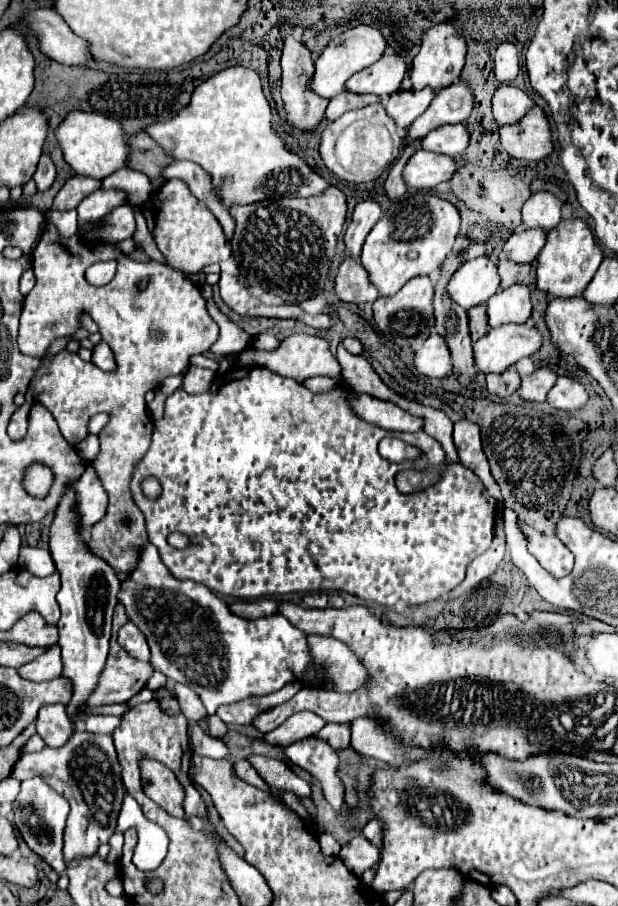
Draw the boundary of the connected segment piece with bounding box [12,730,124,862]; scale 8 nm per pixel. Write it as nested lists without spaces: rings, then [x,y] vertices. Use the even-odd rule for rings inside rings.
[[[76,730],[74,736],[68,740],[68,744],[58,750],[44,748],[36,754],[24,752],[20,756],[18,764],[14,766],[12,776],[18,780],[26,780],[26,778],[34,778],[34,776],[46,778],[50,782],[50,786],[54,786],[54,790],[58,790],[58,794],[62,794],[70,802],[70,816],[68,816],[66,830],[64,830],[64,860],[66,862],[72,862],[74,858],[86,858],[86,854],[96,854],[98,846],[108,842],[108,838],[114,834],[116,818],[118,818],[122,798],[124,798],[124,786],[122,786],[122,778],[120,778],[120,764],[116,758],[112,736],[96,736],[96,734],[90,734],[84,730]]]

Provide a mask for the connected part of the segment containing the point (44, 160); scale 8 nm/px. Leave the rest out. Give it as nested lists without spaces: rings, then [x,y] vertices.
[[[42,154],[40,162],[38,162],[38,170],[34,174],[34,182],[36,182],[38,192],[46,192],[54,184],[54,178],[56,178],[56,168],[54,168],[52,160],[46,154]]]

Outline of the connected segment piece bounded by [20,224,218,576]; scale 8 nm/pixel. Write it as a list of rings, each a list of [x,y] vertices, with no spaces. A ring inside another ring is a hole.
[[[48,224],[40,236],[38,246],[32,252],[32,258],[34,258],[34,274],[38,276],[38,282],[26,296],[26,306],[20,316],[20,330],[62,328],[64,324],[70,324],[68,328],[76,328],[78,316],[82,312],[90,312],[92,320],[100,326],[102,340],[106,340],[114,352],[116,370],[104,372],[104,370],[98,370],[98,366],[94,366],[92,362],[80,360],[77,353],[71,353],[67,349],[60,351],[38,372],[44,376],[40,376],[34,382],[34,396],[36,396],[36,400],[40,400],[40,404],[44,404],[52,412],[62,436],[71,446],[76,446],[86,438],[86,434],[88,434],[86,424],[88,424],[90,416],[94,416],[98,412],[106,412],[110,416],[108,424],[98,434],[100,452],[90,462],[90,466],[94,466],[94,470],[108,494],[108,508],[106,508],[106,516],[92,526],[90,540],[86,544],[90,546],[90,550],[94,550],[94,554],[98,554],[102,560],[110,562],[110,566],[114,566],[114,570],[118,570],[118,574],[124,576],[136,564],[134,550],[138,550],[140,546],[144,546],[148,542],[146,528],[144,528],[144,516],[136,508],[136,504],[130,496],[130,488],[128,488],[134,462],[138,462],[140,456],[144,456],[144,452],[148,450],[152,441],[154,426],[146,412],[144,394],[148,390],[156,390],[164,378],[176,376],[182,370],[186,370],[192,354],[202,354],[202,352],[210,350],[210,346],[218,338],[218,324],[210,318],[210,314],[206,310],[206,298],[202,296],[200,286],[194,284],[186,274],[174,272],[154,260],[150,260],[150,262],[130,260],[130,258],[122,256],[122,252],[118,252],[114,248],[114,244],[82,244],[82,226],[78,228],[76,236],[60,238],[56,228]],[[112,258],[118,260],[118,270],[116,270],[114,280],[106,286],[88,284],[84,278],[86,268],[96,264],[98,260],[112,260]],[[140,278],[150,278],[148,288],[142,292],[136,290],[136,282]]]

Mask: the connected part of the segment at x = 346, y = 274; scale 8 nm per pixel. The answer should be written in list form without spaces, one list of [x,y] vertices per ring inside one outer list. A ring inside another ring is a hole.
[[[350,258],[344,260],[338,268],[338,274],[334,278],[334,292],[342,302],[354,302],[354,304],[374,302],[380,296],[378,290],[370,284],[362,264]]]

